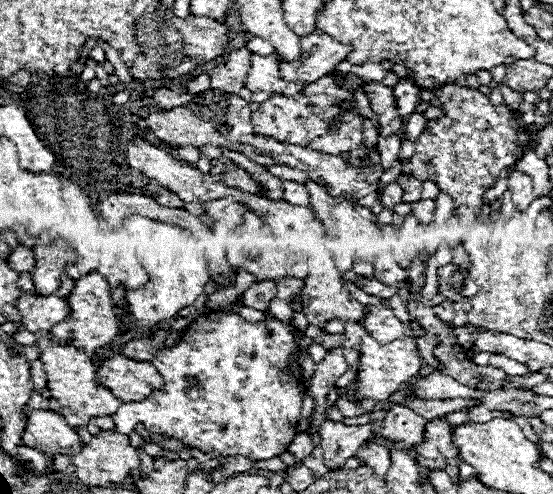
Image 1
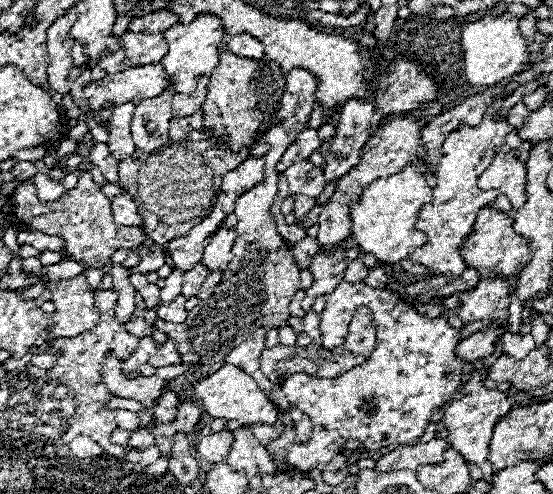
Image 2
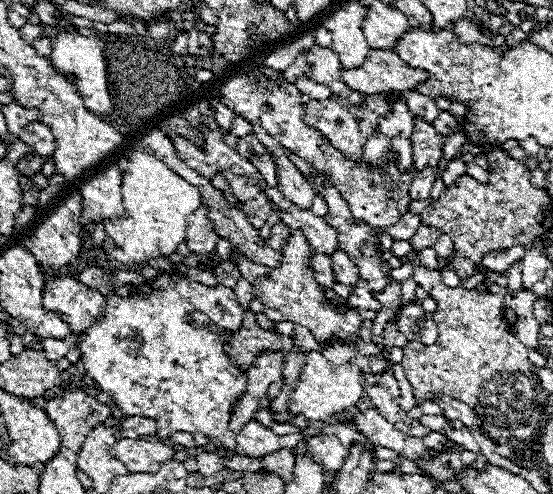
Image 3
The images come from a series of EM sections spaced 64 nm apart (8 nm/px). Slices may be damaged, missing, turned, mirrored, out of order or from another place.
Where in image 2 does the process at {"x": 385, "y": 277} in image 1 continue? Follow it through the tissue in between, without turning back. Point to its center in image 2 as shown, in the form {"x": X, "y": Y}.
{"x": 175, "y": 313}

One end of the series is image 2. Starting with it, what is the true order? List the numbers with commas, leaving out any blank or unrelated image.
2, 3, 1

